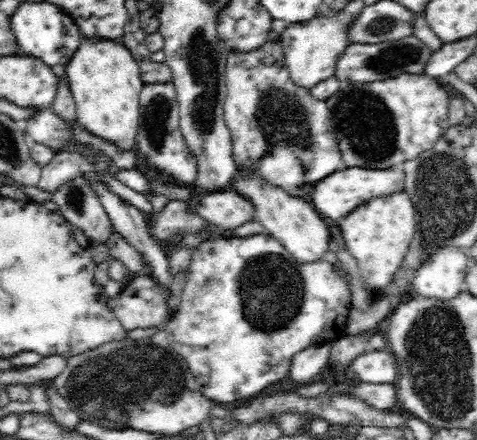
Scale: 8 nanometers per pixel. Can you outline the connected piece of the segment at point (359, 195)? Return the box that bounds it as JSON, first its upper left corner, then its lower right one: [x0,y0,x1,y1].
[308,168,405,221]

